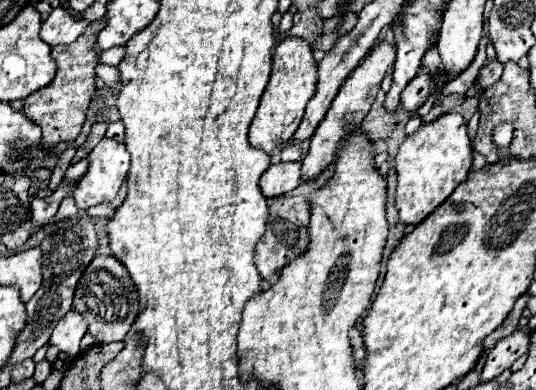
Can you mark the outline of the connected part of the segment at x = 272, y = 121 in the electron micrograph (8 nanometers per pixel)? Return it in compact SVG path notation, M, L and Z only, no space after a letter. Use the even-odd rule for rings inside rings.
M286 37L284 41L280 41L274 49L274 65L270 81L266 85L260 107L250 125L248 133L250 145L266 153L270 153L272 149L282 149L298 129L304 117L304 109L316 93L316 83L318 83L318 67L312 57L312 47L300 37Z

